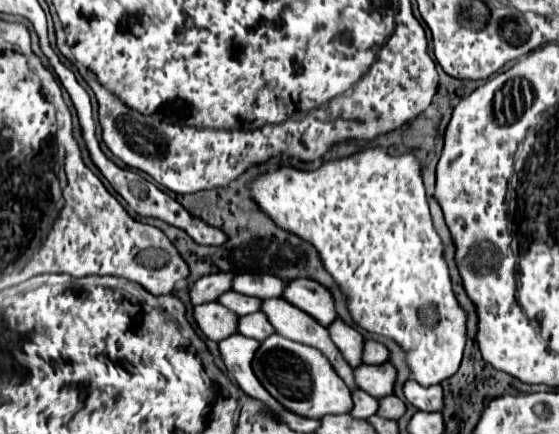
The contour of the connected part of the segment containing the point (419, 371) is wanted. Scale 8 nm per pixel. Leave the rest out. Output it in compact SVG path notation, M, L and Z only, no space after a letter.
M368 148L368 150L362 150L356 156L350 156L350 158L326 162L326 164L320 166L320 170L314 170L314 172L304 172L304 170L296 170L292 166L282 166L276 172L270 172L270 174L264 174L264 176L256 178L250 184L250 192L252 192L252 198L260 204L260 208L280 228L284 228L288 232L294 232L302 240L316 246L316 250L320 252L324 268L334 276L334 280L340 284L342 292L348 296L348 308L350 308L350 314L352 314L354 322L358 326L366 328L368 332L376 332L376 334L384 334L384 336L394 338L406 350L408 364L412 368L412 378L414 380L418 380L422 386L432 386L432 384L440 384L440 382L448 380L450 376L454 376L458 372L462 352L464 352L464 346L466 346L466 326L464 326L466 324L466 312L460 308L460 304L458 304L458 300L452 292L448 266L442 258L442 242L440 242L440 236L434 230L430 210L428 210L428 200L426 200L426 192L424 192L424 184L422 184L422 176L420 176L420 162L412 154L392 158L380 148Z

